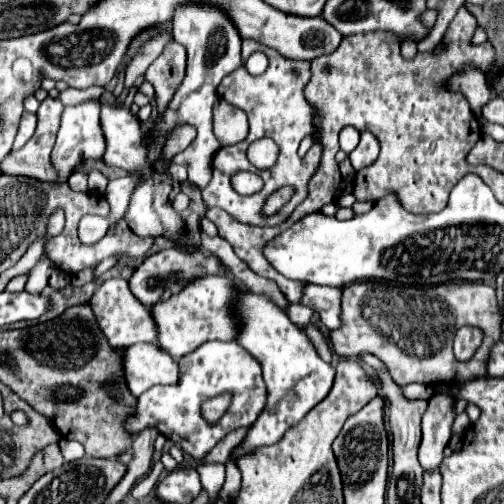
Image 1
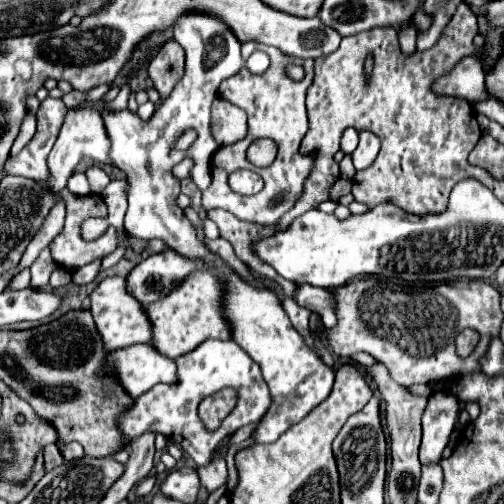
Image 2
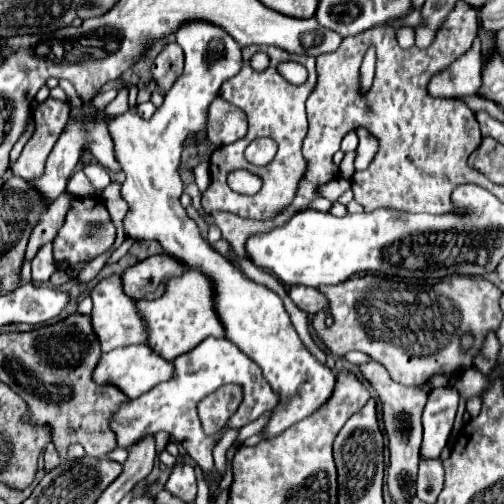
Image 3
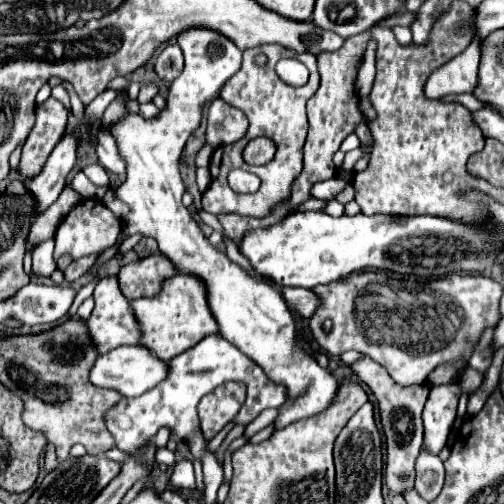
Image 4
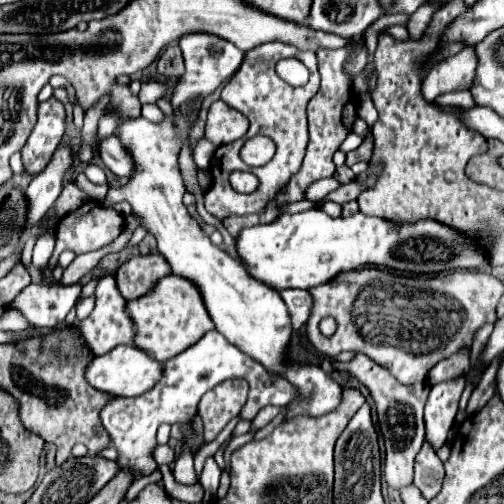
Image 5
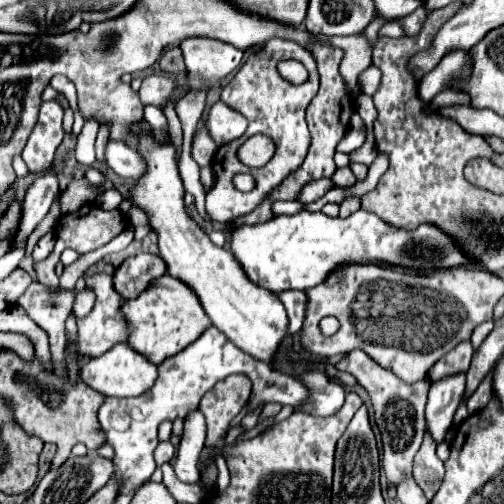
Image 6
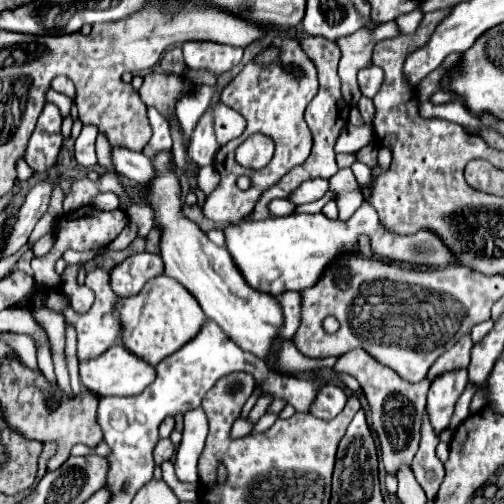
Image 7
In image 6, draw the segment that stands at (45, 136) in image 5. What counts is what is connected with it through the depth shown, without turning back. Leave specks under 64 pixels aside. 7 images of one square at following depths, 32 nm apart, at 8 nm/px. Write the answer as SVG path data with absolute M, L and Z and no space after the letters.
M54 100L44 102L40 108L40 118L36 122L34 132L28 138L28 144L22 152L24 162L28 164L30 172L46 172L48 164L52 164L56 148L64 138L62 130L62 108Z

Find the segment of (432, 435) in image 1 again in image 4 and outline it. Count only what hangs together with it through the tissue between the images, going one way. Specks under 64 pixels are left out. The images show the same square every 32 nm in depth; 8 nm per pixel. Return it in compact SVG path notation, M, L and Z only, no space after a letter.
M458 382L452 384L440 384L432 386L430 396L426 400L424 408L424 448L432 454L438 454L452 430L458 398L462 394L462 388Z

